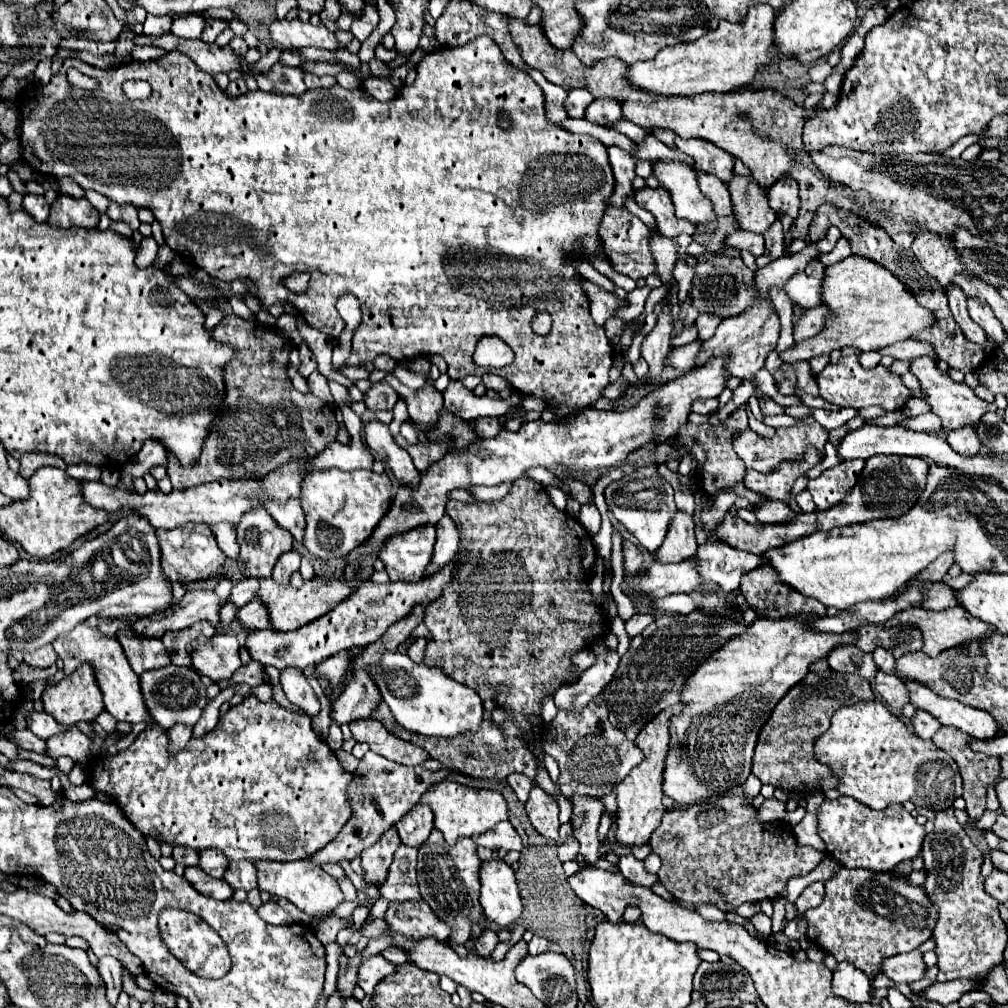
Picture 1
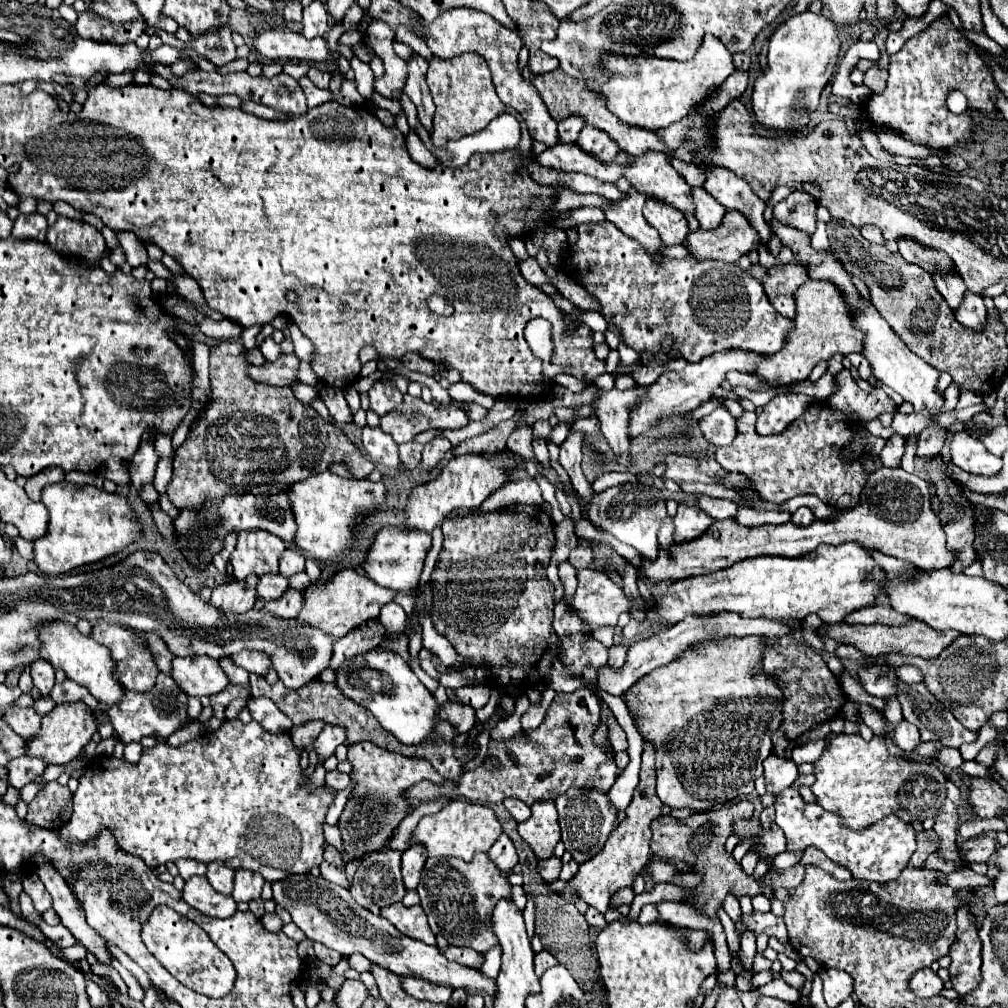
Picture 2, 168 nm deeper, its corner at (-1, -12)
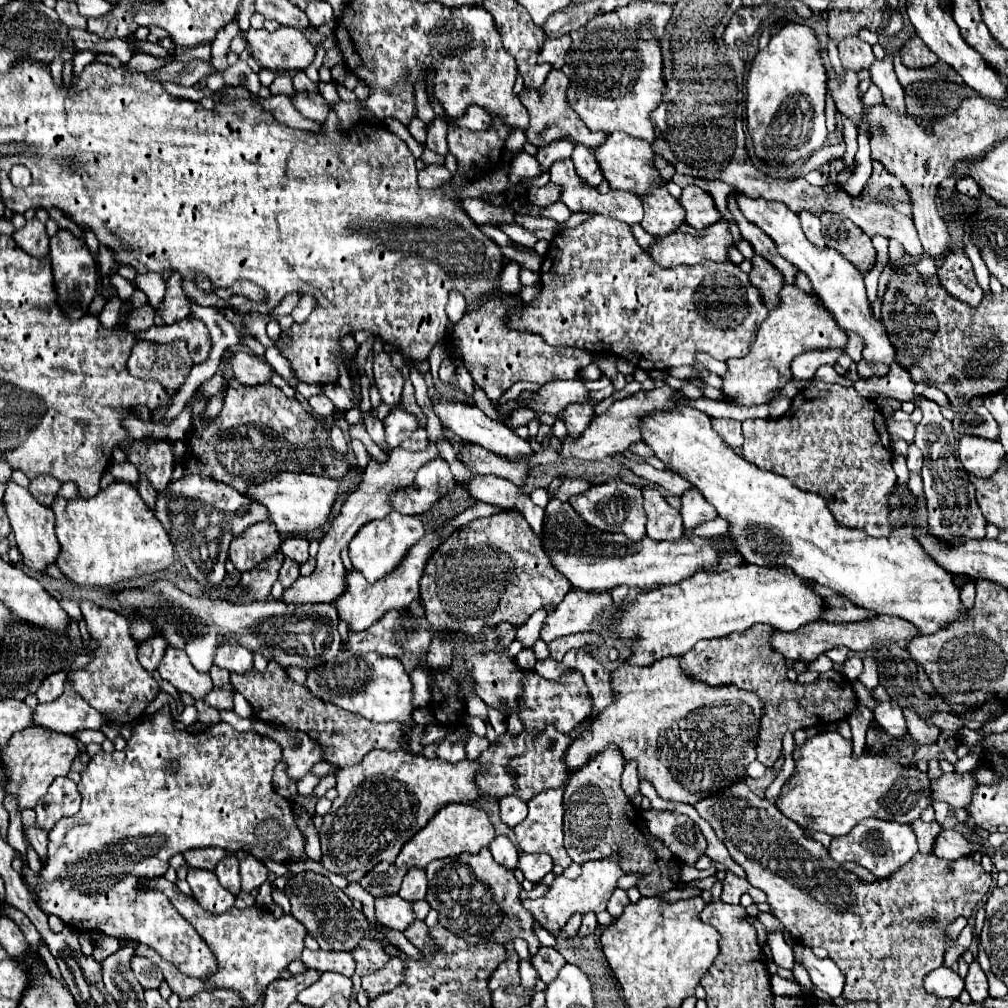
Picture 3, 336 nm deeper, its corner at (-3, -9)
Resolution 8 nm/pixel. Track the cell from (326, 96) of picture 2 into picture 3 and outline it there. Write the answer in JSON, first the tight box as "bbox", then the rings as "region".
{"bbox":[293,71,317,93],"region":[[[297,71],[297,73],[293,75],[293,87],[295,87],[295,91],[317,93],[317,85],[305,75],[305,71]]]}

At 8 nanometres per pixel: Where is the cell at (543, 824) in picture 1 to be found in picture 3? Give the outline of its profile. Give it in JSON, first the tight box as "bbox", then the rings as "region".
{"bbox":[513,789,563,853],"region":[[[563,789],[541,791],[527,803],[527,819],[513,829],[525,853],[555,851],[555,835],[563,835]]]}

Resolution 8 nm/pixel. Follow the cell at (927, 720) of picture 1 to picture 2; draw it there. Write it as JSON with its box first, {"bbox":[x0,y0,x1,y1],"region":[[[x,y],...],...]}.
{"bbox":[895,720,921,752],"region":[[[903,720],[901,724],[895,726],[895,744],[901,750],[911,752],[911,750],[915,750],[921,744],[921,734],[919,734],[919,730],[911,722]]]}

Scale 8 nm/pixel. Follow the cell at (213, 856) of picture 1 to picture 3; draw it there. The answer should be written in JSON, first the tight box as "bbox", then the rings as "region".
{"bbox":[215,857,241,895],"region":[[[227,857],[221,859],[215,867],[215,875],[219,877],[219,883],[231,891],[233,895],[237,895],[241,891],[241,877],[239,877],[239,859],[235,857]]]}

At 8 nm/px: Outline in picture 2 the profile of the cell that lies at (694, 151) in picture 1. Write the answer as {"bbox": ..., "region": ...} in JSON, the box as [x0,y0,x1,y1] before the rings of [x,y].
{"bbox":[703,166,771,242],"region":[[[705,166],[705,186],[703,186],[717,202],[721,202],[727,210],[743,212],[755,230],[761,234],[763,242],[769,240],[771,230],[763,220],[765,202],[761,202],[745,180],[737,178],[731,170],[721,166]]]}

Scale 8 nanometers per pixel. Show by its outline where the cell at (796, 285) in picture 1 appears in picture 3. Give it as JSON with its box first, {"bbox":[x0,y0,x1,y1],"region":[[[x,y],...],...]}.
{"bbox":[749,255,783,309],"region":[[[753,255],[751,263],[753,263],[753,267],[749,271],[751,285],[759,289],[763,303],[769,309],[775,309],[779,305],[779,291],[783,287],[783,277],[761,255]]]}

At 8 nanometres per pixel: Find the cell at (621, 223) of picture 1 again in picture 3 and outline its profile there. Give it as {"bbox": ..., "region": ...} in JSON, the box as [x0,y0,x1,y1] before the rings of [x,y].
{"bbox":[507,215,767,371],"region":[[[595,215],[589,221],[573,227],[573,229],[563,229],[559,233],[555,233],[553,241],[549,243],[549,249],[543,257],[541,263],[541,291],[539,295],[531,301],[531,303],[523,303],[517,305],[513,311],[507,313],[507,325],[515,331],[529,331],[529,333],[537,333],[543,339],[547,339],[547,343],[555,345],[555,347],[579,347],[585,349],[589,353],[597,353],[597,355],[605,355],[605,353],[613,353],[615,357],[623,357],[627,361],[631,361],[635,367],[643,369],[643,371],[653,371],[653,369],[671,369],[671,367],[679,367],[679,365],[691,365],[695,361],[697,351],[709,353],[711,357],[719,359],[719,361],[727,361],[731,357],[743,357],[747,347],[751,347],[751,339],[755,339],[755,331],[759,327],[759,323],[767,317],[767,307],[763,307],[763,301],[759,299],[759,291],[755,291],[755,287],[751,287],[751,283],[747,281],[747,273],[743,273],[735,263],[731,261],[719,261],[719,263],[699,263],[695,267],[659,267],[633,239],[629,225],[605,215]]]}

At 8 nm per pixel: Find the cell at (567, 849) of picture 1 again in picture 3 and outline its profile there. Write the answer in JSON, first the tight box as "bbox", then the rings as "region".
{"bbox":[517,853,553,883],"region":[[[521,853],[517,869],[523,871],[525,879],[529,879],[531,883],[537,883],[537,881],[541,881],[553,869],[553,861],[551,861],[549,855],[529,855],[529,853]]]}

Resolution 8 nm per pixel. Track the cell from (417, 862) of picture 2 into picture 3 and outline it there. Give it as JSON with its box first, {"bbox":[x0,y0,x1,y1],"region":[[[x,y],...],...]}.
{"bbox":[399,869,427,901],"region":[[[409,869],[409,873],[405,875],[403,879],[403,885],[399,889],[399,897],[403,897],[405,901],[419,901],[419,899],[425,899],[427,895],[427,877],[425,877],[425,871],[423,869]]]}

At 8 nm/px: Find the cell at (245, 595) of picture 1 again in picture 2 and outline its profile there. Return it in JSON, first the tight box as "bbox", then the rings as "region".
{"bbox":[257,574,289,602],"region":[[[281,574],[259,578],[259,582],[257,582],[257,600],[265,600],[265,602],[275,600],[287,590],[287,586],[289,586],[289,580],[281,578]]]}

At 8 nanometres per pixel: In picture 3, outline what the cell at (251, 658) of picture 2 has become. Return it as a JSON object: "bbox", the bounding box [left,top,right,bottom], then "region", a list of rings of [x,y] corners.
{"bbox":[213,641,253,671],"region":[[[223,641],[215,651],[213,665],[227,671],[249,671],[253,669],[253,657],[251,657],[251,651],[247,651],[239,643]]]}

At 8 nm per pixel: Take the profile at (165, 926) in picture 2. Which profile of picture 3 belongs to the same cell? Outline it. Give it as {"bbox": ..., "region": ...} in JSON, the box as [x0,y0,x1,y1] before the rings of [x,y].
{"bbox":[23,705,305,977],"region":[[[163,705],[159,711],[155,711],[151,717],[139,721],[133,727],[133,735],[127,741],[127,747],[123,751],[111,751],[111,753],[103,753],[99,751],[89,763],[87,767],[81,771],[81,781],[79,781],[79,793],[83,795],[83,803],[79,813],[75,813],[73,817],[63,817],[55,823],[55,827],[49,831],[49,849],[47,849],[47,863],[41,867],[41,871],[31,871],[29,865],[23,867],[23,877],[29,885],[29,889],[37,895],[37,905],[45,915],[57,915],[61,921],[65,921],[71,929],[75,931],[95,931],[99,929],[105,935],[117,937],[117,939],[135,939],[143,945],[153,947],[157,953],[163,955],[163,959],[175,963],[179,967],[179,971],[183,971],[185,975],[191,977],[207,977],[215,973],[215,957],[211,955],[209,947],[199,939],[197,931],[171,907],[169,899],[155,889],[141,889],[141,879],[157,879],[163,877],[165,871],[169,869],[169,859],[177,853],[185,853],[189,849],[195,847],[223,847],[225,851],[247,851],[255,857],[269,857],[277,863],[287,863],[289,857],[299,859],[305,857],[305,839],[301,835],[301,831],[295,825],[295,817],[293,811],[287,803],[287,799],[283,799],[281,795],[275,793],[273,783],[271,783],[271,775],[275,765],[281,759],[281,747],[269,739],[263,737],[255,731],[249,733],[239,733],[235,731],[231,725],[227,723],[217,723],[213,727],[209,727],[205,733],[189,733],[189,731],[179,731],[173,727],[173,715],[163,715],[163,709],[169,709],[169,705]]]}

